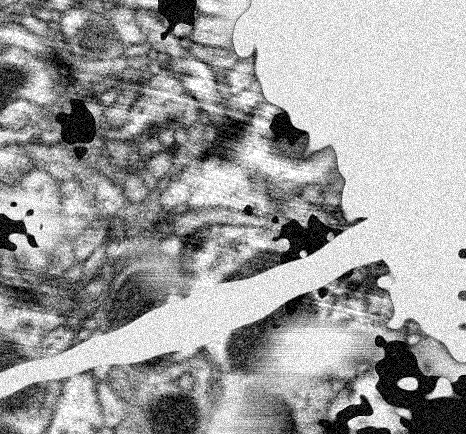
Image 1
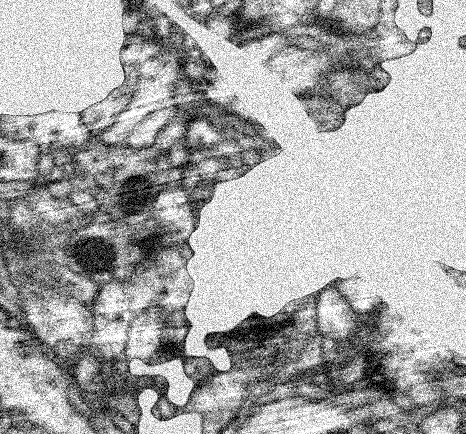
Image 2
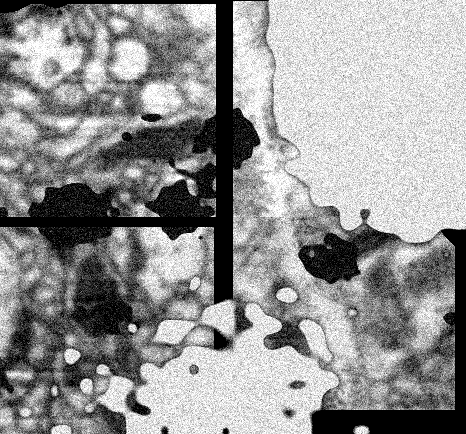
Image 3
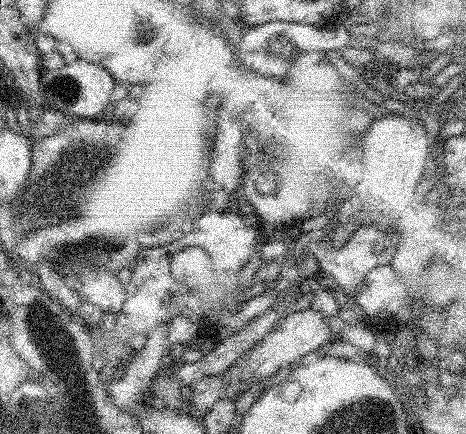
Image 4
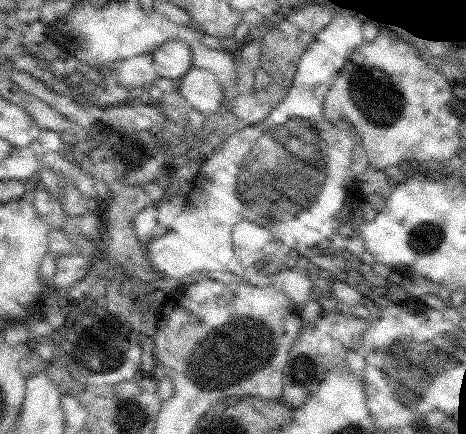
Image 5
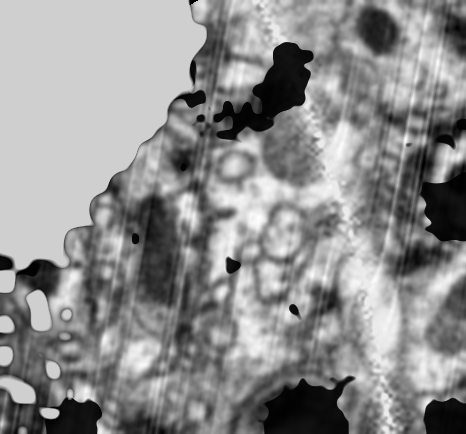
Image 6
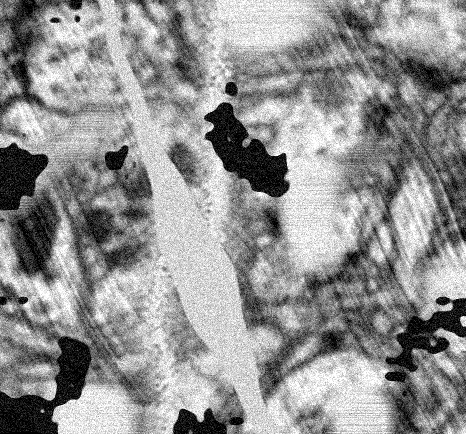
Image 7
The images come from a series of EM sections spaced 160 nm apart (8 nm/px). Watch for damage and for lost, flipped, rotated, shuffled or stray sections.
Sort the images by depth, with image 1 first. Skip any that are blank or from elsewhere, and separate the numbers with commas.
1, 5, 3, 6, 7, 2, 4

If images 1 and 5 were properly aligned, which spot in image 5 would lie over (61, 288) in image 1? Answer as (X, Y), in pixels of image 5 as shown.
(27, 313)

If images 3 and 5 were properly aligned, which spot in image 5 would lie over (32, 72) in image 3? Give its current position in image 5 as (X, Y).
(81, 54)

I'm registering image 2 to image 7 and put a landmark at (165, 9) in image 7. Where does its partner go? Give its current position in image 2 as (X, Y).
(136, 36)

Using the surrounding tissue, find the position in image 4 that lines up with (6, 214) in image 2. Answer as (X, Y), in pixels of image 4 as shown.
(66, 154)

